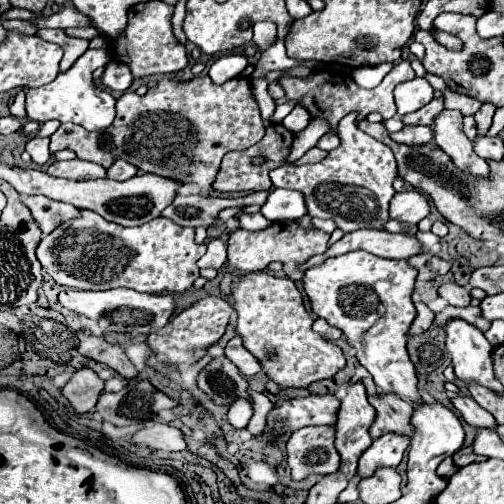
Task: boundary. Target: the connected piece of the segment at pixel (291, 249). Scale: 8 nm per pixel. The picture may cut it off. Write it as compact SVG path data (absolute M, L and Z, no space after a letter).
M296 220L294 222L274 222L266 230L260 230L260 232L238 228L228 238L228 264L240 272L260 272L270 262L278 260L284 264L284 272L288 274L288 278L296 282L302 280L302 274L304 274L300 270L302 262L306 262L308 258L316 254L324 254L328 250L328 240L330 240L328 232L322 232L314 226L304 230Z

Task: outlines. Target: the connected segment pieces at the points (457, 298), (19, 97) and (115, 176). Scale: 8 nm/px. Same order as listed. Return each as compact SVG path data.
M442 284L440 286L440 296L446 298L450 304L454 306L470 306L470 290L464 288L464 286L458 286L458 284Z
M23 89L18 92L13 103L10 105L10 113L17 118L23 118L23 113L26 113L25 93Z
M116 160L110 168L108 168L108 178L112 180L128 180L132 176L136 176L138 168L132 166L130 162L124 162L124 160Z

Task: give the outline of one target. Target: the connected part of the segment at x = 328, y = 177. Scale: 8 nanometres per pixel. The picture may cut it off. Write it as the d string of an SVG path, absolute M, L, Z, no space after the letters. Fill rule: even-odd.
M350 112L346 114L338 126L336 126L336 134L340 136L340 146L334 148L332 152L328 152L328 156L322 162L316 164L304 164L304 166L296 166L296 164L286 164L280 168L270 170L270 180L276 188L290 188L290 190L300 190L306 196L306 206L308 206L308 214L310 216L318 216L318 218L332 218L338 228L342 228L344 232L354 232L360 228L382 228L382 224L386 222L388 216L388 204L392 200L392 196L396 194L396 190L392 188L392 182L396 178L396 160L392 150L370 138L368 134L364 134L362 130L358 130L356 120L358 112Z

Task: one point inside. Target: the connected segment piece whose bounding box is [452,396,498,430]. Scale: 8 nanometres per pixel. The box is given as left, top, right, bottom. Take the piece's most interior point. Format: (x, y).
(475, 416)

